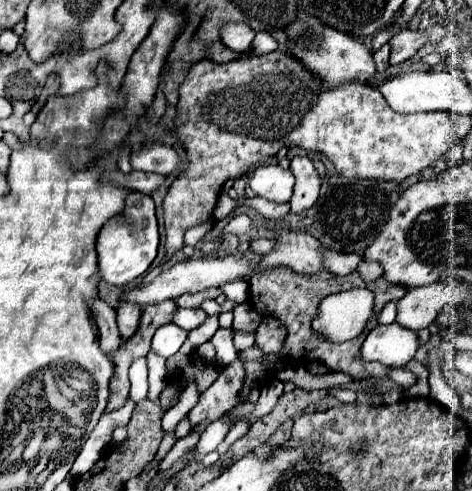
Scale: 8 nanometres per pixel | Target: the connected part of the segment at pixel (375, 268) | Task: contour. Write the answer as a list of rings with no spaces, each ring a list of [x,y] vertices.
[[[361,261],[359,263],[359,275],[363,277],[363,281],[371,283],[371,281],[377,281],[381,275],[383,275],[383,267],[379,263],[369,263],[369,261]]]

